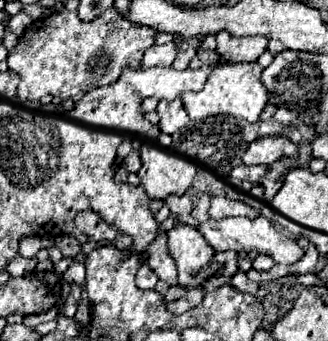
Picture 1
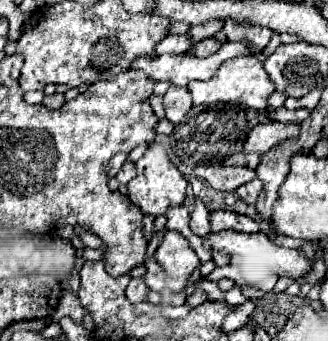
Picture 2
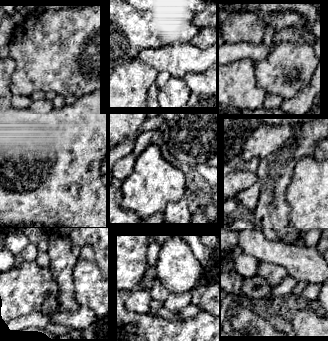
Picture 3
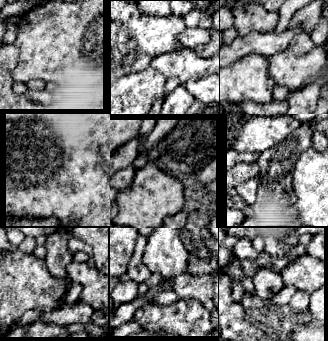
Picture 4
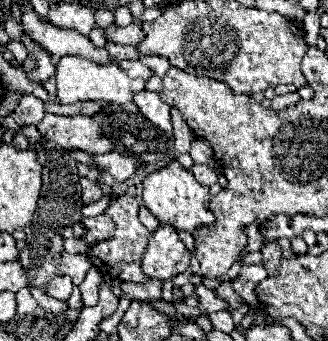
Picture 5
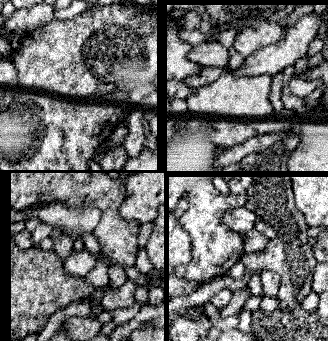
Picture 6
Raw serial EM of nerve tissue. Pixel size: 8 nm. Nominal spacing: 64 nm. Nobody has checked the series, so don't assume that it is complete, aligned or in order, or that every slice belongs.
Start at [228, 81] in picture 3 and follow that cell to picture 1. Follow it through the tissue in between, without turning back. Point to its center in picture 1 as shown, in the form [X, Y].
[237, 90]

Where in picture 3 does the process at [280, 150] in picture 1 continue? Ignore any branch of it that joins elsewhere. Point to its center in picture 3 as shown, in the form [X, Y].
[267, 139]

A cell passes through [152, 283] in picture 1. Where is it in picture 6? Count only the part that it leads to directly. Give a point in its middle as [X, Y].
[124, 297]

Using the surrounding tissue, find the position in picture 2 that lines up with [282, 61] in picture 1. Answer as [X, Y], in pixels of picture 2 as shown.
[286, 53]

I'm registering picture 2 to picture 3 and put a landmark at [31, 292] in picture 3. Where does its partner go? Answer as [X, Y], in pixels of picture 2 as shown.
[33, 294]

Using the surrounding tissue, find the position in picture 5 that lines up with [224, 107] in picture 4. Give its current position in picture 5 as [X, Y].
[104, 108]

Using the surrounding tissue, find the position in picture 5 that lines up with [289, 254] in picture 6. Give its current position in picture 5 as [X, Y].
[43, 258]

